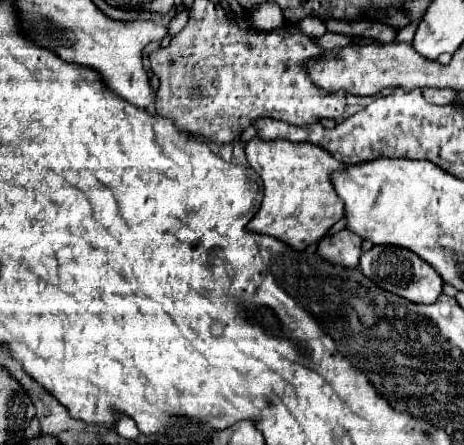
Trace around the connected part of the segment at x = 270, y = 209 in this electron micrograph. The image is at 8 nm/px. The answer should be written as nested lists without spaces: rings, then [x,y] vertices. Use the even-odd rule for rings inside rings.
[[[253,138],[251,142],[247,142],[245,146],[245,154],[247,154],[247,162],[259,172],[259,176],[263,178],[263,186],[265,186],[265,198],[263,204],[259,208],[259,212],[249,222],[249,230],[253,232],[261,232],[261,234],[269,234],[275,236],[279,240],[283,240],[285,244],[289,244],[291,248],[303,250],[307,246],[311,246],[313,242],[317,242],[319,238],[323,238],[323,234],[343,218],[345,210],[343,210],[343,202],[337,196],[333,182],[331,182],[331,174],[337,170],[343,170],[345,164],[337,162],[327,150],[321,150],[321,146],[311,144],[311,142],[289,142],[289,140],[263,140],[263,138]]]

